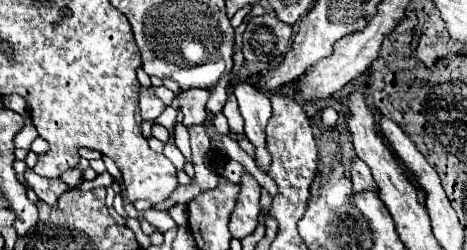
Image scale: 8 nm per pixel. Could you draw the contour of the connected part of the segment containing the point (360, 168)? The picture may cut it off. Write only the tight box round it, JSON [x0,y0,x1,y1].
[350,159,378,193]

